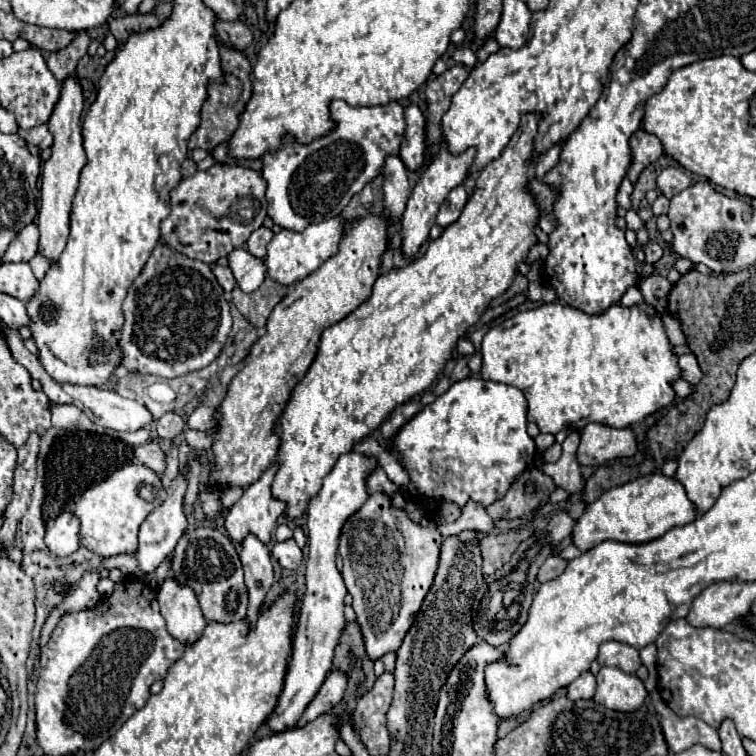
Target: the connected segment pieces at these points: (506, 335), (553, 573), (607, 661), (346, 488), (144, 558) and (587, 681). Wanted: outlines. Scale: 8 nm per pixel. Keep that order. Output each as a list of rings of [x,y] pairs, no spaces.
[[[557,301],[553,303],[543,303],[535,309],[527,309],[527,311],[521,311],[517,315],[513,315],[511,319],[507,319],[505,323],[493,327],[487,331],[487,335],[483,337],[483,347],[481,347],[481,355],[483,355],[483,371],[481,371],[481,377],[483,379],[491,379],[491,381],[499,381],[499,383],[505,383],[505,385],[513,385],[517,389],[523,391],[527,403],[529,403],[529,411],[527,411],[527,419],[529,421],[535,421],[541,429],[541,433],[559,433],[567,427],[581,427],[583,423],[609,423],[611,427],[629,427],[631,423],[637,423],[637,421],[643,421],[647,415],[667,407],[673,399],[675,399],[675,389],[673,389],[673,383],[677,379],[681,379],[681,367],[679,367],[679,355],[673,351],[673,345],[669,343],[669,337],[665,333],[665,327],[663,327],[663,321],[655,309],[655,305],[651,305],[651,311],[647,307],[639,307],[639,305],[633,305],[633,307],[623,307],[623,305],[611,305],[605,313],[599,313],[599,315],[587,315],[585,311],[577,309],[577,307],[571,307],[571,305],[561,305]]]
[[[551,555],[551,557],[541,565],[537,579],[539,579],[541,583],[551,581],[551,579],[559,577],[559,575],[565,571],[565,567],[567,567],[567,561],[565,561],[565,559],[561,559],[561,557],[557,557],[557,555]]]
[[[607,641],[599,647],[599,665],[611,665],[625,673],[635,673],[641,667],[639,651],[631,645],[619,643],[619,641]]]
[[[345,453],[339,457],[333,471],[323,479],[323,487],[309,501],[307,507],[307,527],[309,527],[309,561],[307,561],[307,591],[301,601],[301,615],[297,623],[297,633],[293,637],[293,655],[289,671],[285,677],[285,687],[279,695],[279,703],[267,719],[267,725],[273,733],[291,729],[307,709],[307,705],[317,695],[327,673],[331,671],[333,651],[339,643],[339,637],[345,627],[343,619],[343,599],[347,587],[341,573],[335,567],[337,543],[343,523],[367,501],[367,477],[377,469],[377,459],[365,453]]]
[[[177,473],[177,477],[171,481],[171,485],[167,487],[167,499],[163,501],[161,507],[157,507],[141,525],[141,531],[139,531],[139,549],[135,553],[137,561],[139,561],[139,569],[143,573],[151,573],[159,567],[159,563],[173,553],[177,541],[181,539],[185,527],[187,527],[187,519],[185,519],[185,513],[183,513],[183,495],[187,491],[187,477],[181,473]]]
[[[591,671],[581,673],[573,683],[567,685],[567,697],[577,701],[577,699],[591,699],[595,693],[595,677]]]

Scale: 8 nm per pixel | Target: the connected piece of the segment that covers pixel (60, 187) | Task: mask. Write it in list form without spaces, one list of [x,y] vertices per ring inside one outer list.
[[[69,77],[63,81],[61,97],[53,109],[53,115],[49,119],[49,131],[53,133],[53,153],[43,163],[43,175],[41,175],[41,209],[37,217],[37,225],[41,231],[39,239],[39,253],[53,265],[61,251],[65,249],[67,237],[69,237],[69,213],[71,213],[71,201],[77,191],[79,173],[87,163],[85,151],[83,151],[83,139],[81,139],[81,111],[83,111],[83,95],[81,85],[75,77]]]

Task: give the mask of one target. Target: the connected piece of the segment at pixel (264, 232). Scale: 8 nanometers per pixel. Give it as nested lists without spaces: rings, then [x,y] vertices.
[[[259,227],[259,229],[255,229],[255,231],[251,233],[251,237],[249,237],[249,241],[247,241],[247,249],[249,249],[255,257],[265,259],[267,245],[269,245],[271,237],[273,237],[273,231],[271,231],[271,229]]]

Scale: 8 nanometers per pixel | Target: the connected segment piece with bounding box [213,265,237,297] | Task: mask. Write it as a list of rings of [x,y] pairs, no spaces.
[[[213,265],[213,273],[215,273],[219,285],[225,289],[225,297],[229,297],[233,287],[237,285],[237,281],[233,277],[233,271],[229,267],[223,267],[223,265]]]

